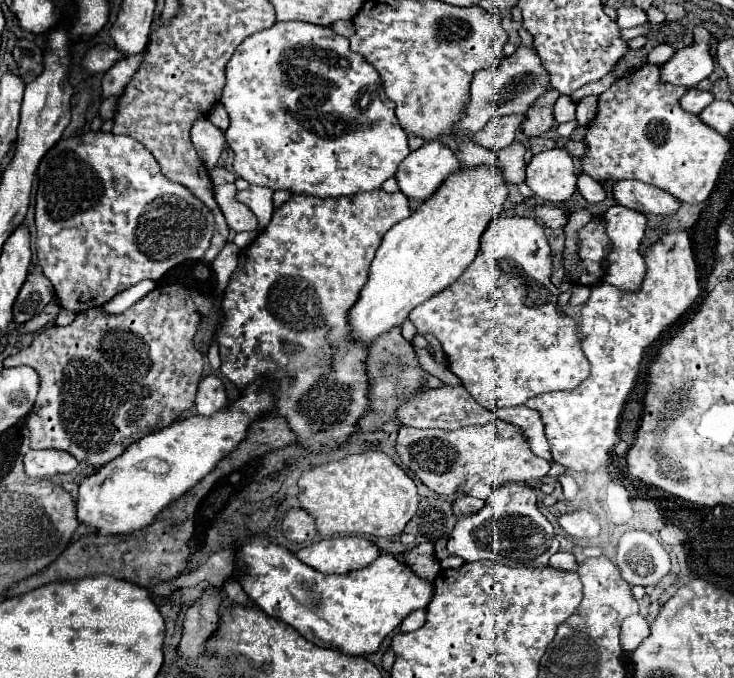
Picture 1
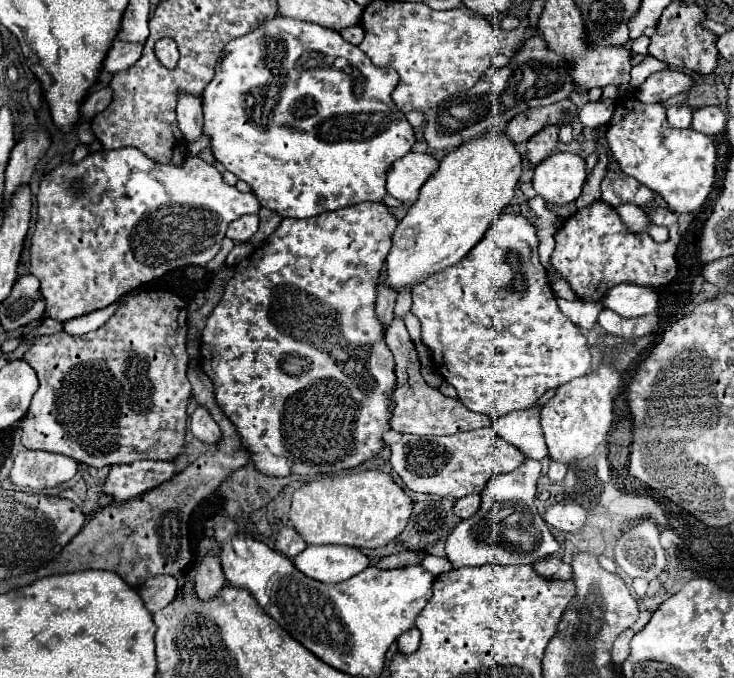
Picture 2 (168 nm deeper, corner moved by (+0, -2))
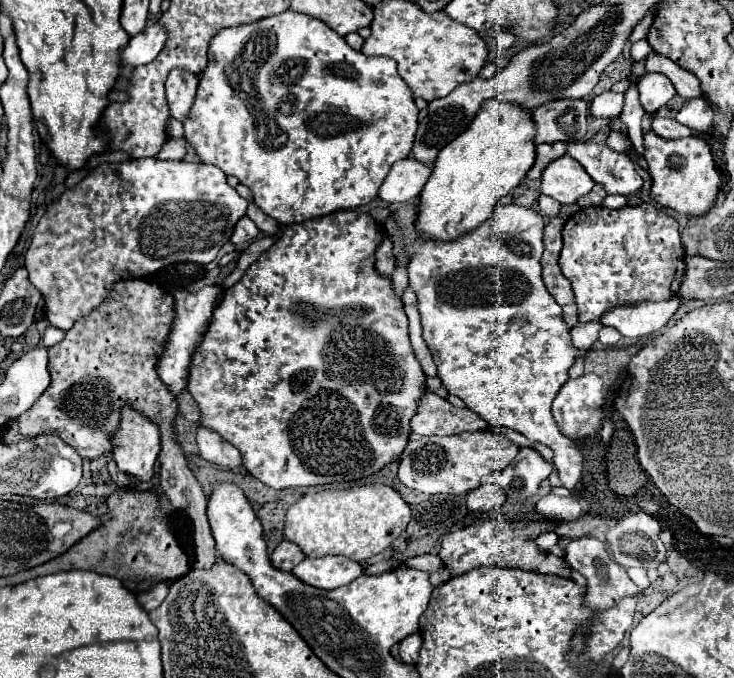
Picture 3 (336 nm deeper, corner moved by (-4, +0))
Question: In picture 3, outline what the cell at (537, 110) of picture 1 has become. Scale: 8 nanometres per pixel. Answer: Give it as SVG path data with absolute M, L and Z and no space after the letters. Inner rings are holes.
M552 142L552 144L538 144L536 146L536 162L534 166L528 170L528 178L538 180L542 170L556 158L560 158L566 152L566 142Z

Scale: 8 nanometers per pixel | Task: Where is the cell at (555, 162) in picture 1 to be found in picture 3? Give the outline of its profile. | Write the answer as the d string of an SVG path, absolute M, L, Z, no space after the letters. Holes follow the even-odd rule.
M564 154L542 172L540 192L558 200L560 204L574 204L588 194L594 184L596 182L586 174L586 170L582 170L574 158Z

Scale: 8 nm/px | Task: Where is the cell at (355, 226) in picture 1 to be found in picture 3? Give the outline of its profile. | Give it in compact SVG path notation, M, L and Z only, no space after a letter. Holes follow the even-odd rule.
M342 210L326 214L322 218L312 218L294 226L286 226L282 236L270 246L270 250L262 252L262 256L246 270L246 274L232 288L224 290L222 300L214 308L208 332L204 334L204 340L192 356L188 390L200 406L200 424L216 430L232 446L238 446L244 468L270 488L282 490L360 480L378 472L394 456L402 454L408 442L410 418L416 412L418 398L422 396L422 382L426 382L426 376L410 348L408 318L392 292L392 282L380 276L374 266L378 242L382 242L382 230L378 222L366 212Z

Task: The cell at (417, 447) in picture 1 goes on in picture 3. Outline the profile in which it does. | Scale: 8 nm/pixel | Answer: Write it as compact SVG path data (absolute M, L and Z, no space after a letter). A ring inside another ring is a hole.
M490 430L462 432L456 436L410 436L400 454L398 478L408 488L424 494L468 494L486 476L500 472L516 458L518 446L502 434Z

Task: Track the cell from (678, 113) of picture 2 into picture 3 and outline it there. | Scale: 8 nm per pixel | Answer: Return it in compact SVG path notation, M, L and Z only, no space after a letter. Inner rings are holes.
M656 118L652 122L652 130L662 136L662 138L668 138L668 140L676 140L676 138L686 138L686 136L692 136L694 132L688 128L688 126L682 126L678 120L674 118Z

